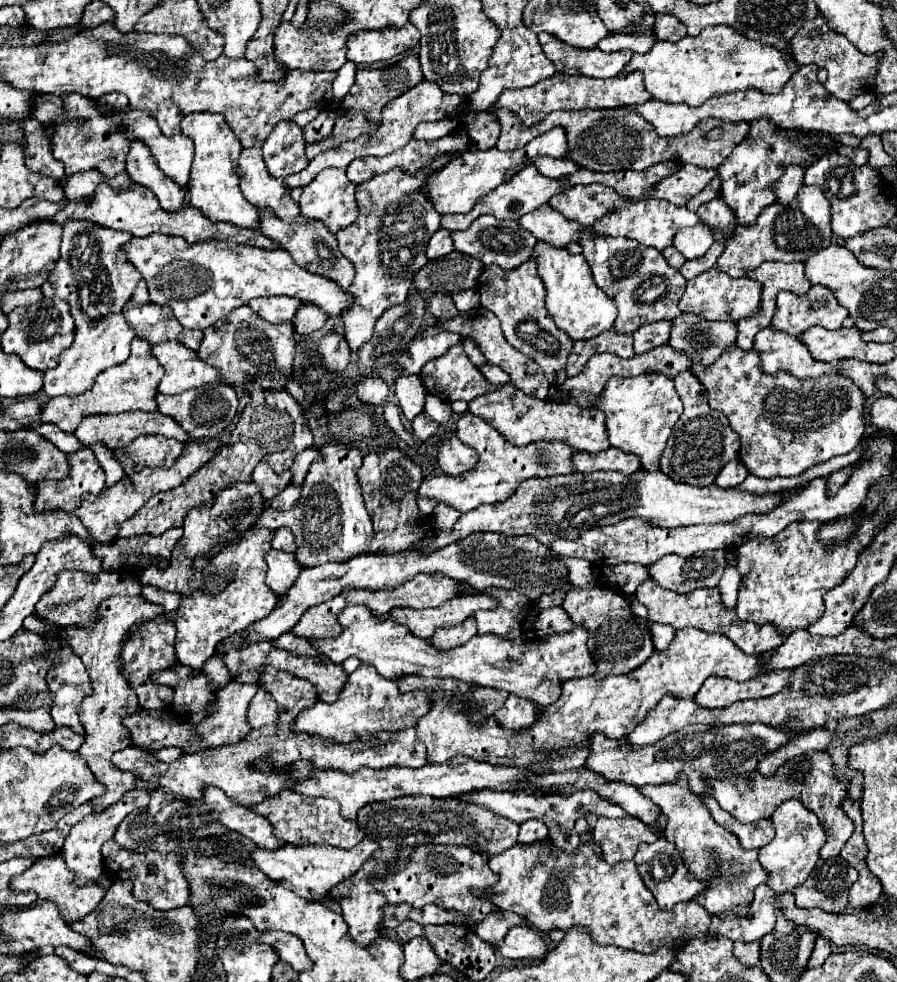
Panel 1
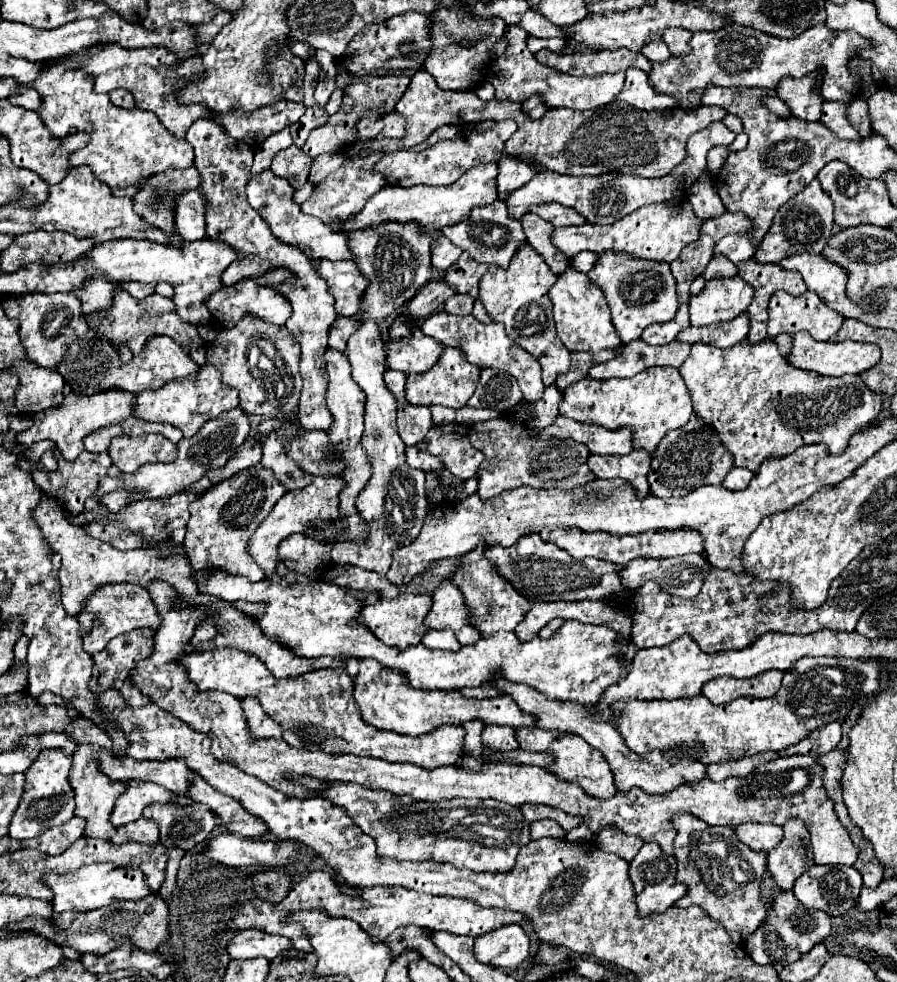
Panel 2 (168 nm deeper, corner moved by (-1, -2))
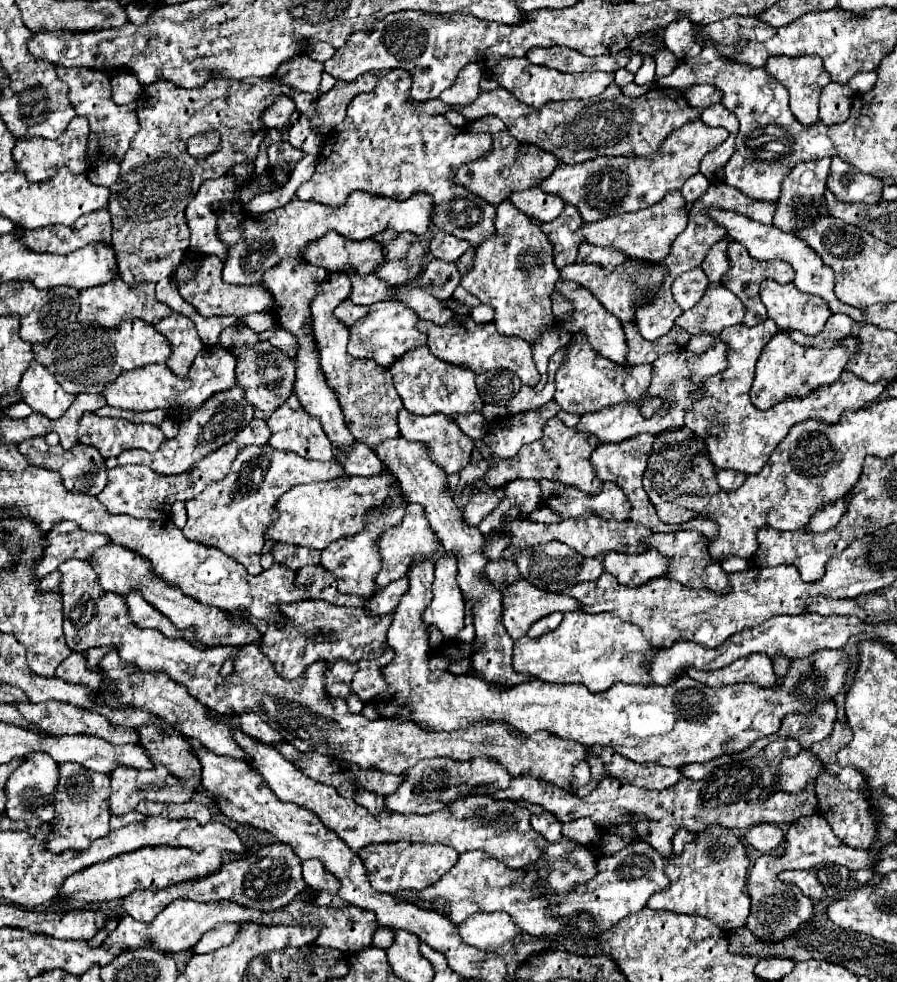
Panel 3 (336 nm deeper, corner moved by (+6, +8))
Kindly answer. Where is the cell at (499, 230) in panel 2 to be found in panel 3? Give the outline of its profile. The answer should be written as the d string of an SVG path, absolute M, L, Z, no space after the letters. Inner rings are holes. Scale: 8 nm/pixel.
M389 70L379 78L379 86L373 92L359 94L351 100L347 108L345 120L335 126L323 142L321 154L317 158L317 166L313 176L303 182L297 190L299 200L315 200L331 206L339 206L353 190L367 190L377 196L387 196L395 200L405 200L407 192L427 192L433 196L435 214L433 224L439 230L447 230L449 234L471 242L471 246L479 246L491 234L495 234L495 206L483 202L483 198L473 196L463 186L457 186L451 180L451 164L465 164L489 152L491 136L489 134L467 134L465 128L451 126L443 114L413 114L413 106L407 104L407 90L411 86L411 76L407 70Z

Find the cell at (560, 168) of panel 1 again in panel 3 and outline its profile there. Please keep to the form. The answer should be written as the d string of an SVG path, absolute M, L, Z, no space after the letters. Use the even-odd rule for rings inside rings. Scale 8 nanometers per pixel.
M507 198L497 206L495 230L497 232L491 238L475 248L473 270L461 278L461 286L483 304L493 306L493 322L501 334L519 336L533 344L557 322L551 310L551 294L559 278L559 270L553 264L553 248L529 218L521 210L515 210Z

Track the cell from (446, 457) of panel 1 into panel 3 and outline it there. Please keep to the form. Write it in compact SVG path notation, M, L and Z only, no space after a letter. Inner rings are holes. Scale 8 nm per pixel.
M401 410L399 412L399 430L401 430L401 436L411 440L411 442L423 442L429 452L431 452L431 460L437 462L447 474L455 474L459 470L463 470L469 462L469 456L471 456L471 450L473 450L473 440L469 436L465 436L461 432L461 428L451 420L447 418L445 414L429 414L429 416L417 416L417 414L411 414L407 410Z

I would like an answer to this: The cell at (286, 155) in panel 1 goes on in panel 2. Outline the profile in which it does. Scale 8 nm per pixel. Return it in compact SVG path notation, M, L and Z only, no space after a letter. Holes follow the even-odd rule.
M290 146L274 156L270 170L274 172L274 176L280 176L288 180L294 188L300 188L308 180L310 164L312 164L310 156L306 156L298 146Z

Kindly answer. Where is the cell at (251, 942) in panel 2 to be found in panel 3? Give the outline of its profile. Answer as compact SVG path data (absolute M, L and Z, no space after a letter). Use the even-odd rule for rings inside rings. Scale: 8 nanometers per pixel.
M219 924L215 928L211 928L209 932L205 932L201 936L201 940L193 946L193 952L197 954L203 954L203 952L215 952L223 946L229 946L235 938L235 934L239 932L239 926L241 924Z

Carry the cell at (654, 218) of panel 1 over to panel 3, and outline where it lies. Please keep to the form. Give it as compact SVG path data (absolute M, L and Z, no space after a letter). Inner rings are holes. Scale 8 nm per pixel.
M673 190L655 206L649 206L645 210L637 210L631 214L619 214L619 216L603 218L599 222L585 224L579 232L585 236L585 242L589 242L593 246L611 246L631 258L661 262L667 258L673 240L685 230L687 214L689 214L687 202L683 202L683 196L679 190Z

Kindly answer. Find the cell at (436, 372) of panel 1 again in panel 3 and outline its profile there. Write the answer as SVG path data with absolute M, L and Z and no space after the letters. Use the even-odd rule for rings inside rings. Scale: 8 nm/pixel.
M419 346L403 354L403 358L399 358L389 370L393 374L393 384L403 400L403 406L413 414L441 412L445 416L451 416L479 412L483 408L483 402L475 388L475 374L471 374L471 370L463 366L451 366L449 362L435 358L435 354L431 354L427 346Z

